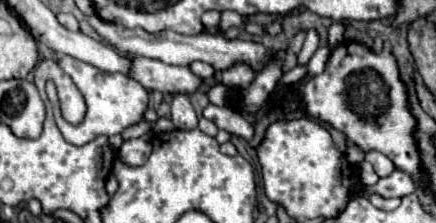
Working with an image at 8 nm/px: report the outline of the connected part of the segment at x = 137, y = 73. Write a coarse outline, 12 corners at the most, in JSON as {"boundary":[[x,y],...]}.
{"boundary":[[131,56],[127,74],[147,90],[195,92],[203,82],[185,66]]}

